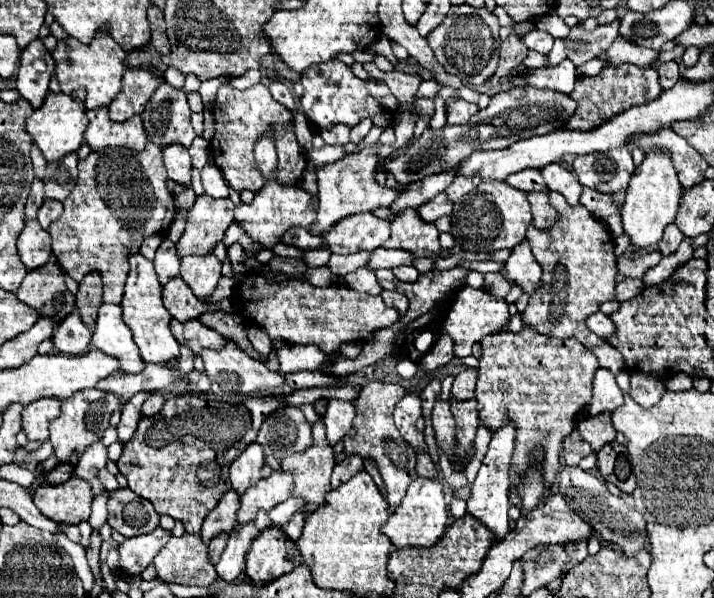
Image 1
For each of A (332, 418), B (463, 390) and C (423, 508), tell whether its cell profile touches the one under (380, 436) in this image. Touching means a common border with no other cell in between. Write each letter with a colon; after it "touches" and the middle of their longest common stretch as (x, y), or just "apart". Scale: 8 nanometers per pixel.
A: touches (352, 421)
B: apart
C: touches (404, 494)

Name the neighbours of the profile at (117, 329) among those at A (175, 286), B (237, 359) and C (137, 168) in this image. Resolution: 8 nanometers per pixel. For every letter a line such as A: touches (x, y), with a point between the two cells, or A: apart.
A: apart
B: apart
C: touches (111, 303)

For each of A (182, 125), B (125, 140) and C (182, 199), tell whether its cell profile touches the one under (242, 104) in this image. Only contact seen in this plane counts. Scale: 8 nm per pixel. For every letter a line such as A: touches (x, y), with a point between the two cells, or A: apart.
A: apart
B: apart
C: apart

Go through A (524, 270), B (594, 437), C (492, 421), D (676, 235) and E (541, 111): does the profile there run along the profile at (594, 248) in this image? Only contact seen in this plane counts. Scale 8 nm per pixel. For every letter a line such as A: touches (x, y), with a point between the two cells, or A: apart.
A: touches (538, 265)
B: apart
C: touches (566, 338)
D: apart
E: apart

